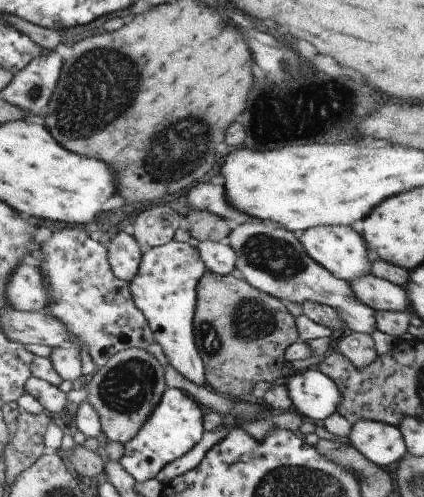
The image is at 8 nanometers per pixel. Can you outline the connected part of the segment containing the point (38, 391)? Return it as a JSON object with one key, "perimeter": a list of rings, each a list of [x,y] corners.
{"perimeter":[[[35,375],[29,378],[25,386],[25,392],[31,394],[43,408],[53,414],[65,414],[69,412],[69,396],[61,392],[57,386],[53,386],[45,379],[40,379]]]}

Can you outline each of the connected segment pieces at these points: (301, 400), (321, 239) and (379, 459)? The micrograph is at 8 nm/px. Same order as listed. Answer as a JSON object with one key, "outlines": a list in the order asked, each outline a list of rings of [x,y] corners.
{"outlines":[[[[317,369],[289,374],[281,383],[289,388],[295,410],[314,423],[337,410],[339,390]]],[[[317,226],[308,228],[298,235],[298,239],[305,247],[305,252],[339,280],[343,279],[346,283],[353,282],[359,276],[371,274],[371,264],[373,264],[376,256],[371,250],[367,250],[365,240],[363,240],[356,226]]],[[[357,420],[347,435],[349,444],[371,464],[385,468],[395,464],[406,452],[406,444],[396,426],[379,420]]]]}

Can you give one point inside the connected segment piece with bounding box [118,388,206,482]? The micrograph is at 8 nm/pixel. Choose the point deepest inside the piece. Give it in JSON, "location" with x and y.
{"location":[177,425]}

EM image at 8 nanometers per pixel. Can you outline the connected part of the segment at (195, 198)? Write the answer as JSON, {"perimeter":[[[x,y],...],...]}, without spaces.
{"perimeter":[[[197,184],[189,196],[186,196],[186,201],[192,210],[209,211],[213,214],[218,214],[223,218],[236,221],[239,225],[252,220],[249,214],[237,210],[235,206],[231,206],[231,202],[227,200],[225,194],[225,186],[221,184]]]}

